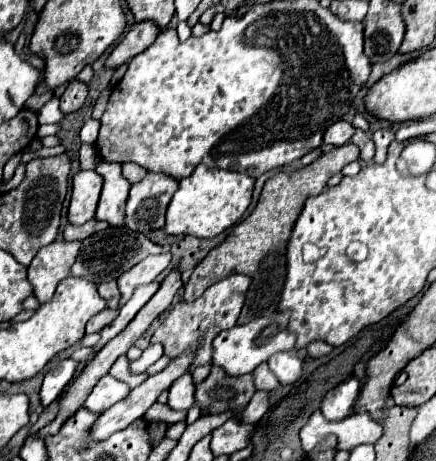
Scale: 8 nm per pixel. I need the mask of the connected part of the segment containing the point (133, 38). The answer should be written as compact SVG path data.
M143 20L143 22L133 24L133 28L125 34L125 38L115 46L115 50L107 58L105 66L117 68L117 66L125 64L127 60L131 60L133 56L143 52L147 46L151 46L155 42L157 34L159 34L159 28L153 20Z

